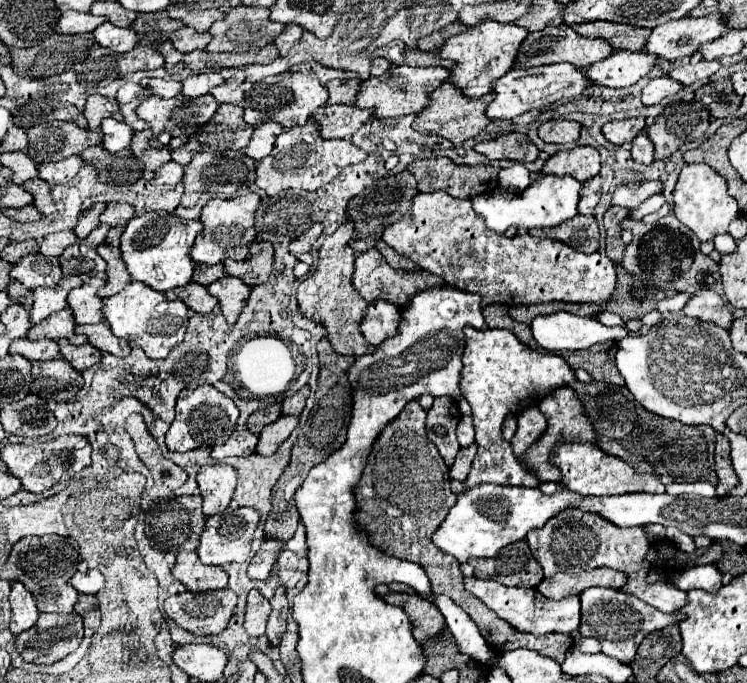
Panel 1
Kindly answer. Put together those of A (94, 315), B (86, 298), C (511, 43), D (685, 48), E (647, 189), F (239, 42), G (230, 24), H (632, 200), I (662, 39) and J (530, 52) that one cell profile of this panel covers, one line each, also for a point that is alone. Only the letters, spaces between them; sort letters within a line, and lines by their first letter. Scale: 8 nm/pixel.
A B
C
D I
E H
F G
J

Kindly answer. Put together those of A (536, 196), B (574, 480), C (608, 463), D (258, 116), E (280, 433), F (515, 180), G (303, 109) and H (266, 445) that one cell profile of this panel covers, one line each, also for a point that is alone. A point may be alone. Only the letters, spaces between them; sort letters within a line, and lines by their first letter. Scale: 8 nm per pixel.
A
B C
D G
E H
F

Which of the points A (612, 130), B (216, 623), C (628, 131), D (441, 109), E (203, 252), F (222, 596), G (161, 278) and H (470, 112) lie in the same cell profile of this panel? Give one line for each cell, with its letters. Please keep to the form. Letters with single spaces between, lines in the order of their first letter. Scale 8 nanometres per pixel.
A C
B F
D H
E
G

